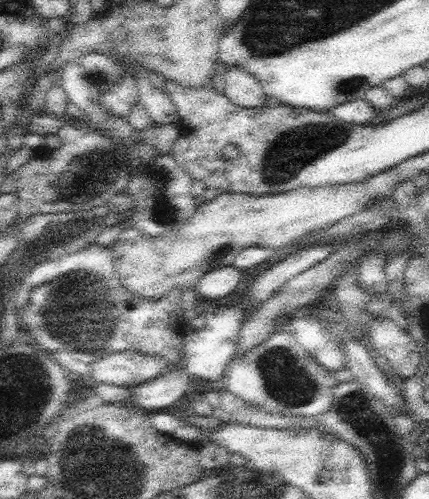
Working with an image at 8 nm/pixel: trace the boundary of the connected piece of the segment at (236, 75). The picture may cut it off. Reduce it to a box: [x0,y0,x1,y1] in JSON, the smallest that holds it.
[221,66,267,109]

